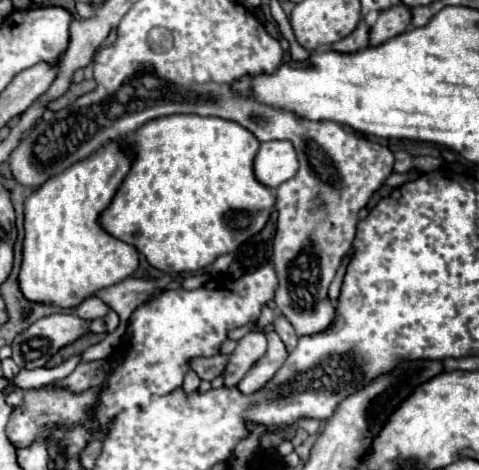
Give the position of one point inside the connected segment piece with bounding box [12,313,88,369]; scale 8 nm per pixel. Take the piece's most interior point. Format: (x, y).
(34, 346)

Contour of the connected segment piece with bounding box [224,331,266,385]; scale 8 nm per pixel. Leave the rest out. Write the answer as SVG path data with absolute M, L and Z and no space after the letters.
M258 331L246 333L238 341L232 355L228 357L228 365L224 369L224 383L238 385L240 379L244 377L244 373L264 355L264 349L266 349L264 333L258 333Z

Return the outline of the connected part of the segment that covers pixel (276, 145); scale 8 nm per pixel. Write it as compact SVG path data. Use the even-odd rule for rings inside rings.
M268 141L260 145L254 159L254 173L260 183L276 189L298 171L298 155L290 141Z

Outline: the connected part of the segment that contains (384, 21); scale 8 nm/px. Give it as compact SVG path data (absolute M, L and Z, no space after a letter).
M404 3L384 9L376 25L372 27L370 45L380 45L380 41L388 41L388 37L394 37L396 33L404 33L410 21L412 21L412 13L410 13L410 7L404 7Z

